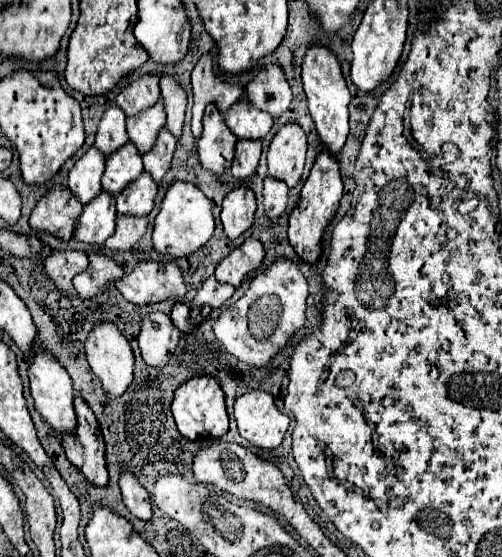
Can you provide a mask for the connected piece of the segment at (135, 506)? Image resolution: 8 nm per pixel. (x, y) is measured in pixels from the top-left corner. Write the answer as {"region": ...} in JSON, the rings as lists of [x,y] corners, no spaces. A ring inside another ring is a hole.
{"region":[[[123,473],[119,479],[119,487],[121,487],[123,503],[131,511],[131,515],[135,515],[141,521],[149,521],[153,517],[153,509],[151,509],[149,495],[139,485],[139,481],[131,473]]]}

